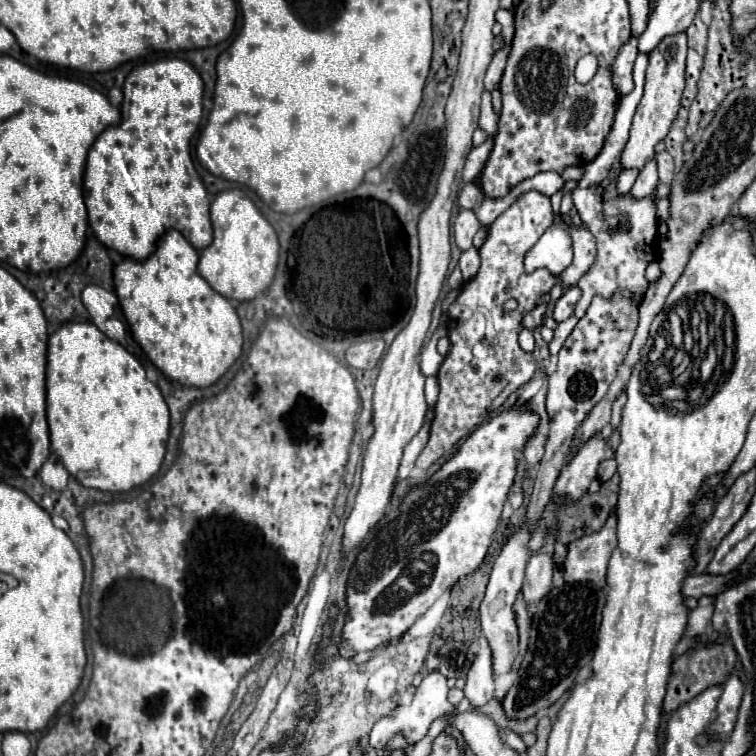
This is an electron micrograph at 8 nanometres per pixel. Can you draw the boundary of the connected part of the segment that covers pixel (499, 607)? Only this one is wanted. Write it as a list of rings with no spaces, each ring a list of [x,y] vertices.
[[[523,522],[519,526],[519,530],[509,536],[509,540],[505,542],[503,550],[499,552],[499,556],[493,562],[493,570],[487,582],[487,590],[485,590],[485,598],[481,602],[481,626],[483,626],[483,634],[489,640],[491,652],[493,652],[493,670],[495,676],[507,674],[511,670],[511,664],[517,656],[517,624],[515,624],[515,614],[513,614],[513,602],[521,590],[523,578],[525,578],[525,566],[529,560],[529,544],[531,540],[531,532],[529,532],[529,524]]]

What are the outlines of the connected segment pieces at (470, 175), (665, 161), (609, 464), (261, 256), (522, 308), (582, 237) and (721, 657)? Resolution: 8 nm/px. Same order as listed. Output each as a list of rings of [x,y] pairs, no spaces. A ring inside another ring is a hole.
[[[485,140],[481,146],[473,148],[467,156],[467,162],[465,162],[465,168],[463,168],[463,182],[473,182],[477,180],[477,176],[481,174],[481,170],[485,168],[487,160],[489,160],[489,154],[491,154],[491,146],[493,140]]]
[[[657,152],[657,172],[663,184],[671,184],[673,180],[673,158],[669,152]]]
[[[605,460],[605,462],[601,462],[601,466],[597,470],[597,478],[601,482],[607,482],[615,472],[617,472],[617,462],[615,460]]]
[[[237,188],[219,192],[211,204],[211,222],[213,242],[201,250],[197,272],[215,292],[239,302],[251,300],[259,292],[267,290],[277,268],[279,240],[273,226],[263,218],[251,198]]]
[[[531,190],[521,194],[489,226],[489,236],[479,248],[481,268],[475,278],[461,286],[459,296],[447,312],[447,318],[451,318],[447,320],[451,350],[437,374],[441,392],[435,404],[429,442],[417,458],[417,466],[429,468],[445,454],[451,454],[461,438],[467,438],[477,426],[485,422],[489,410],[500,408],[513,392],[535,374],[533,354],[521,350],[517,336],[523,330],[523,314],[535,308],[537,296],[541,296],[541,292],[549,292],[553,288],[555,276],[545,268],[527,274],[523,268],[523,258],[551,224],[553,212],[549,198]],[[509,298],[515,298],[519,304],[513,312],[503,310],[503,304]]]
[[[567,228],[571,238],[573,238],[573,252],[575,252],[575,258],[573,258],[573,264],[563,272],[563,284],[565,288],[577,284],[577,280],[589,272],[589,268],[593,266],[595,262],[595,254],[597,254],[597,248],[595,248],[595,236],[587,230],[587,228]]]
[[[695,644],[691,650],[687,650],[685,654],[677,656],[671,664],[671,676],[667,682],[667,694],[663,700],[663,710],[675,710],[681,704],[693,700],[693,696],[701,694],[705,688],[709,688],[709,684],[725,684],[727,678],[733,674],[735,670],[735,648],[733,644],[711,644],[711,646],[703,646],[703,644]]]

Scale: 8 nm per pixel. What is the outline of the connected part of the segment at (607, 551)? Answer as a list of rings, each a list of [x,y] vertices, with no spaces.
[[[611,512],[599,532],[567,544],[567,556],[563,562],[563,578],[567,584],[595,582],[603,588],[607,586],[607,562],[611,558],[611,552],[617,548],[615,528],[617,514]]]

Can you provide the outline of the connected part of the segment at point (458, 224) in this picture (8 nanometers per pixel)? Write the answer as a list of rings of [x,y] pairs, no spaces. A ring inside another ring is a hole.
[[[461,210],[459,216],[455,218],[453,230],[455,230],[455,242],[461,250],[471,248],[471,240],[475,236],[475,232],[481,228],[477,216],[473,210]]]

